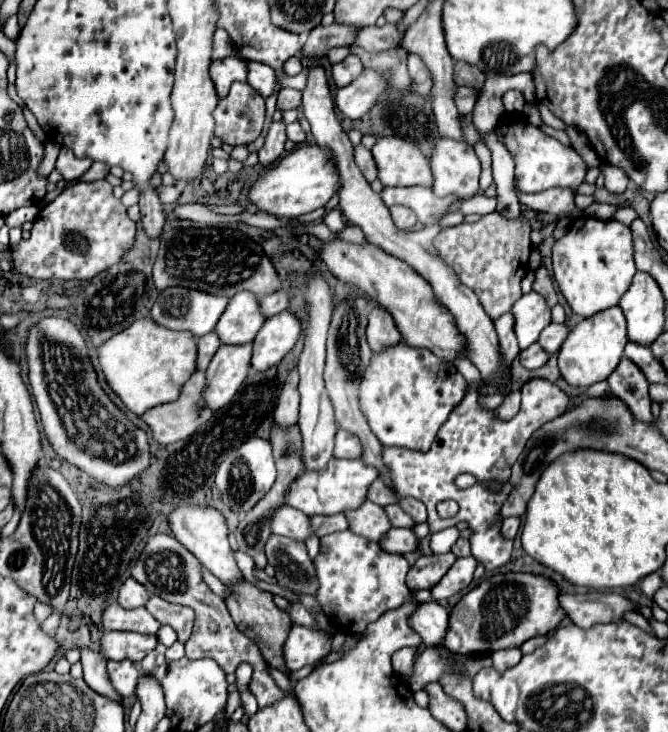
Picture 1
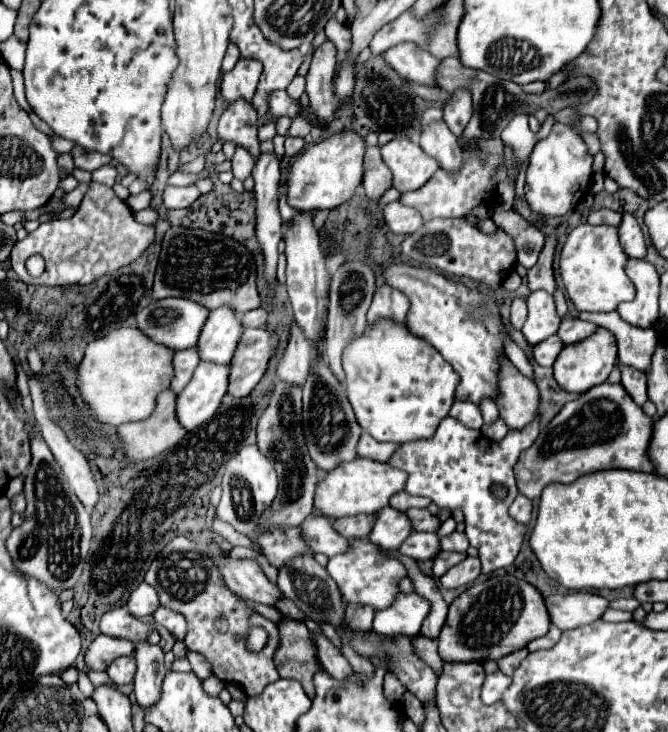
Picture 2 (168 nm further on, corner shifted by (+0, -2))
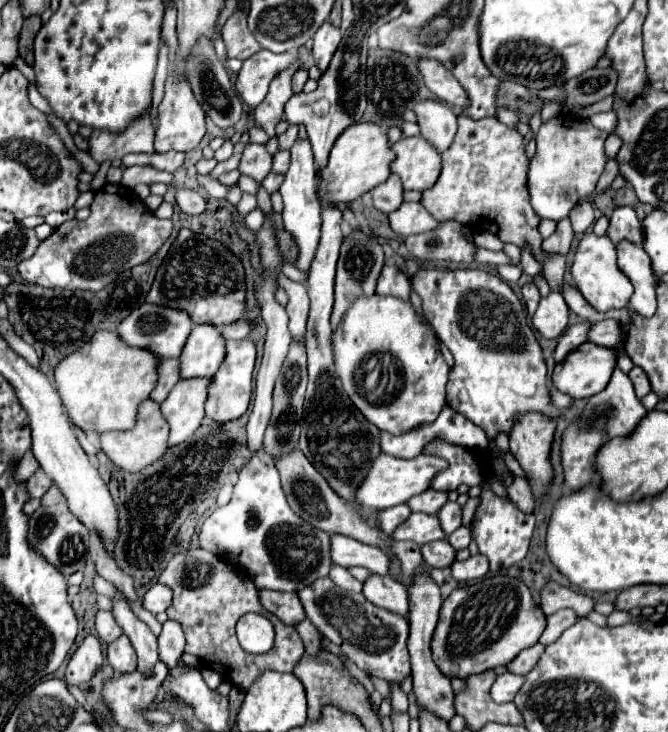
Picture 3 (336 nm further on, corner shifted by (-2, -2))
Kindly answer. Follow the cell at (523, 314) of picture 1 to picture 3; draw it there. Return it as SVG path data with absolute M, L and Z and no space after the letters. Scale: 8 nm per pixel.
M551 292L547 298L541 298L541 304L533 316L533 326L545 338L559 338L569 324L569 308L559 292Z

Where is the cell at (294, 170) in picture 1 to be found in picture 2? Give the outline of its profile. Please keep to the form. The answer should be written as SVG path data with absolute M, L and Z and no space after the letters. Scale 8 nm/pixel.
M339 132L321 142L305 146L291 164L285 180L285 196L289 206L301 212L309 212L331 210L347 202L355 194L355 188L361 184L363 178L363 152L365 142L355 132Z

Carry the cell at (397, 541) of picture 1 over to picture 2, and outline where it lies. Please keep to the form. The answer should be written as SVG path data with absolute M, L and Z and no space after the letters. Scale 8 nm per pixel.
M411 532L399 546L399 552L403 556L413 556L413 560L429 560L437 556L439 550L439 538L433 532Z

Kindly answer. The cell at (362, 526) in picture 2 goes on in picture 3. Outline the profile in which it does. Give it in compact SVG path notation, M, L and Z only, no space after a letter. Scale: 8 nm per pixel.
M399 504L399 506L393 506L393 508L385 508L381 512L373 512L369 514L369 520L379 520L381 524L381 530L391 536L399 524L403 524L407 518L411 516L411 508L407 504Z

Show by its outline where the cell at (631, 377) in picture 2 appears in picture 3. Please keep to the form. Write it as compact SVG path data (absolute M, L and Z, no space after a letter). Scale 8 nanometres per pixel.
M633 366L633 370L629 372L629 378L631 378L631 380L633 380L633 384L635 384L637 398L643 398L645 394L649 394L649 392L651 392L649 378L647 378L647 374L645 374L639 366Z

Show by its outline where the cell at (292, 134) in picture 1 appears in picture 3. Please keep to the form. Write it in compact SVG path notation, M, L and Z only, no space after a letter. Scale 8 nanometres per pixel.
M285 150L285 152L277 152L277 154L273 156L273 168L271 168L271 172L275 172L275 174L285 174L287 168L289 168L289 152L287 152L287 150Z

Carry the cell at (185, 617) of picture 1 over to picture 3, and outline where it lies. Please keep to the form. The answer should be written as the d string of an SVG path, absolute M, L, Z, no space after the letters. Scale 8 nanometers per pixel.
M167 620L163 624L163 630L161 630L157 642L159 642L159 660L165 662L169 668L175 668L179 664L179 658L185 648L183 630L179 628L179 622Z

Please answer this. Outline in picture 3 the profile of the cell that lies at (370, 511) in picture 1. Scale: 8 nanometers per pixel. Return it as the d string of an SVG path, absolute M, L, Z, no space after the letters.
M411 514L411 520L403 522L395 534L395 540L413 540L417 544L427 544L427 542L435 542L435 540L445 540L445 532L441 530L439 518L437 514Z

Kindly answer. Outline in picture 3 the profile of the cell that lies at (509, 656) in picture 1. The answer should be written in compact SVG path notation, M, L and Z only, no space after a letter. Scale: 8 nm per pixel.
M535 644L535 646L523 650L507 668L509 668L511 672L515 672L515 674L523 674L523 676L525 676L527 672L531 672L531 670L535 668L535 664L539 662L543 650L545 650L543 644Z

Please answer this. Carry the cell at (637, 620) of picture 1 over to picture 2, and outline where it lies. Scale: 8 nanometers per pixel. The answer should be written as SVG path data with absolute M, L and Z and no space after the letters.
M609 608L605 612L605 616L601 616L601 618L607 620L607 622L629 622L629 620L633 620L633 614L631 612L621 612L621 610Z

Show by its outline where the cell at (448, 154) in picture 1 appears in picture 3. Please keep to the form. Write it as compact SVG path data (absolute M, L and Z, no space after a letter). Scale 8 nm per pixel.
M423 100L413 106L421 136L435 144L439 152L451 146L457 132L457 114L439 100Z

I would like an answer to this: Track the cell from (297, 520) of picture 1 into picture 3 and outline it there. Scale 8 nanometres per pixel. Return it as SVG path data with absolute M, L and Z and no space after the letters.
M339 534L331 536L331 558L339 566L363 566L381 576L389 574L391 564L391 558L381 548Z

